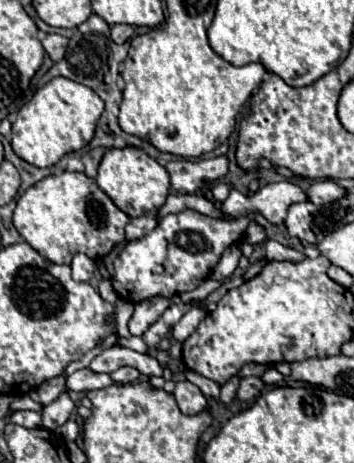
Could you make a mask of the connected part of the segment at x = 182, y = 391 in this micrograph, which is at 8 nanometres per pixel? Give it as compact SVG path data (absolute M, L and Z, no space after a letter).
M188 380L176 382L174 398L176 398L180 410L182 410L184 414L188 414L188 416L198 414L198 412L202 412L202 410L208 406L208 402L206 402L204 394L200 392L200 388L198 388L196 384L188 382Z

